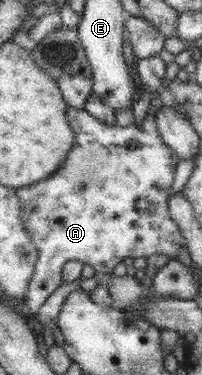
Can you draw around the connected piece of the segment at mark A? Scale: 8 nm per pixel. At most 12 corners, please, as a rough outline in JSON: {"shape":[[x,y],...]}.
{"shape":[[66,106],[74,144],[16,190],[38,249],[36,317],[66,261],[106,286],[125,257],[186,248],[178,162],[153,109],[105,125]]}

